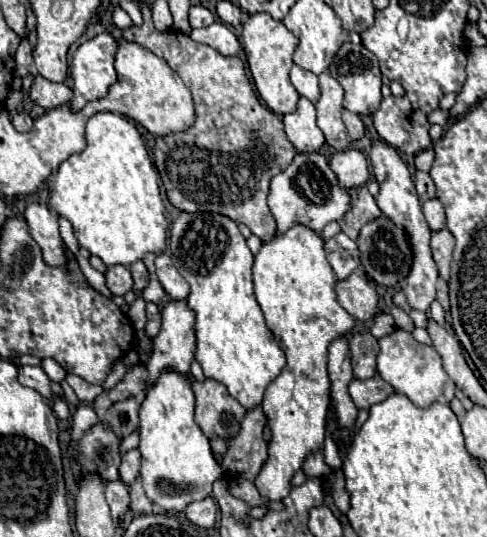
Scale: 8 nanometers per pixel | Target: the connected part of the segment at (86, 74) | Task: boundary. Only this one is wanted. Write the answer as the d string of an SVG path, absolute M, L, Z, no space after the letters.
M103 32L103 34L97 34L93 40L87 40L83 42L75 56L73 56L73 62L71 62L71 76L73 76L73 98L69 102L69 108L73 112L79 112L83 110L83 106L91 100L97 100L97 98L103 98L107 92L109 92L109 86L113 86L117 82L117 72L113 68L113 62L115 62L115 54L117 54L117 48L119 48L119 42L109 34L109 32Z

